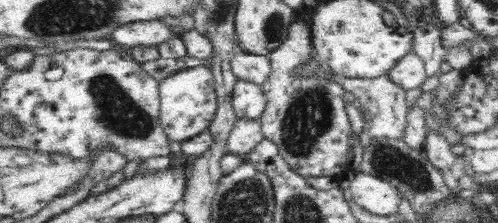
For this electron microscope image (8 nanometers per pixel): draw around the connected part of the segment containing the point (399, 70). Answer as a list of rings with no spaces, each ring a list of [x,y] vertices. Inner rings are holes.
[[[414,53],[405,56],[399,64],[389,70],[387,76],[392,84],[409,96],[420,92],[430,82],[424,63]]]

